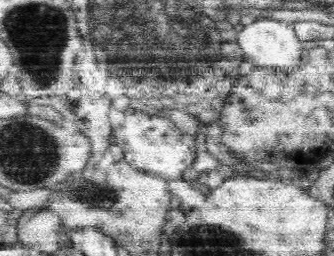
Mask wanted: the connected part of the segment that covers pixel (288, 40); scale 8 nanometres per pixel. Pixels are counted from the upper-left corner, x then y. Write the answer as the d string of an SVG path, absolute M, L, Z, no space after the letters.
M256 19L243 26L242 32L237 34L236 39L238 46L242 49L244 60L250 62L253 69L280 70L283 73L292 72L299 67L301 54L305 50L292 25L270 19Z

